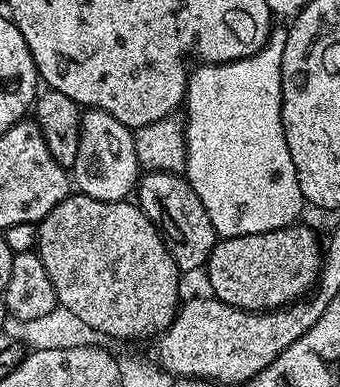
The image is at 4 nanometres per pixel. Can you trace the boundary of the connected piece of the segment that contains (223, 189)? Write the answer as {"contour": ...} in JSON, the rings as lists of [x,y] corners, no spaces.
{"contour":[[[274,29],[270,33],[269,43],[257,54],[234,62],[201,64],[187,78],[187,97],[183,103],[183,111],[185,110],[185,118],[189,123],[185,130],[176,122],[176,117],[170,116],[136,131],[137,158],[142,167],[146,171],[183,171],[191,188],[195,188],[195,196],[203,200],[203,208],[207,208],[207,216],[211,216],[211,224],[218,239],[262,234],[294,225],[300,219],[297,217],[301,214],[301,206],[306,205],[283,128],[281,65],[286,44],[286,31]]]}

